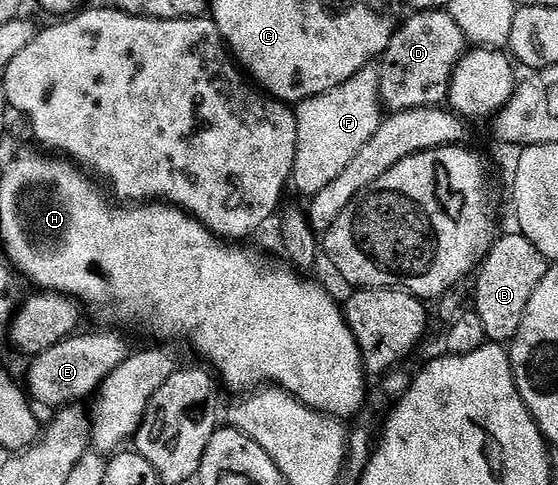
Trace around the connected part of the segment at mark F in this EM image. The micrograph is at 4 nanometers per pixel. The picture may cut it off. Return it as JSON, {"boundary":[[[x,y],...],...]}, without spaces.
{"boundary":[[[373,65],[363,68],[355,73],[355,77],[343,81],[343,85],[296,104],[295,114],[297,152],[291,183],[306,197],[312,197],[319,193],[319,189],[327,189],[327,185],[351,165],[355,153],[359,153],[379,129],[383,118],[380,70]]]}

